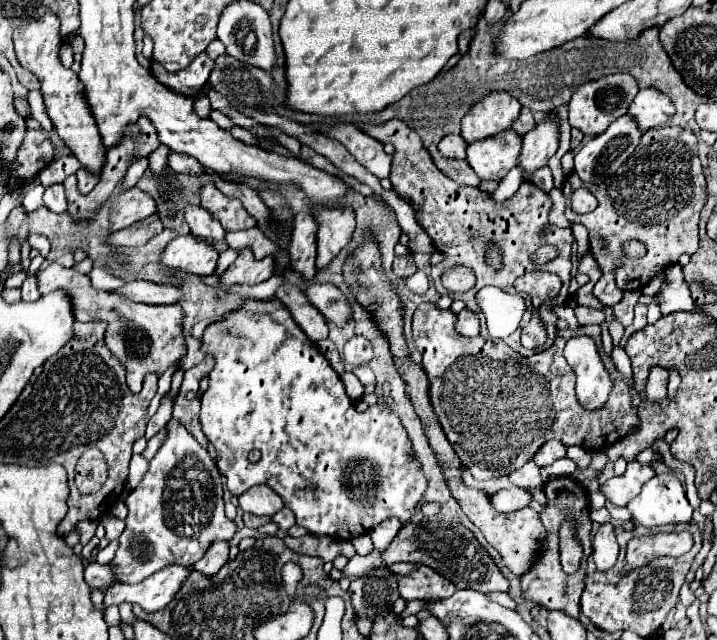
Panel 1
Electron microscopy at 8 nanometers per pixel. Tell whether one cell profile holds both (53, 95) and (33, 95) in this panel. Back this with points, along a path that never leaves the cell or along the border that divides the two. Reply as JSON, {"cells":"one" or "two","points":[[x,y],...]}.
{"cells":"two","points":[[39,90],[42,93],[42,98],[44,98],[46,114],[48,114],[52,124],[54,124],[54,128],[56,128],[55,133]]}

